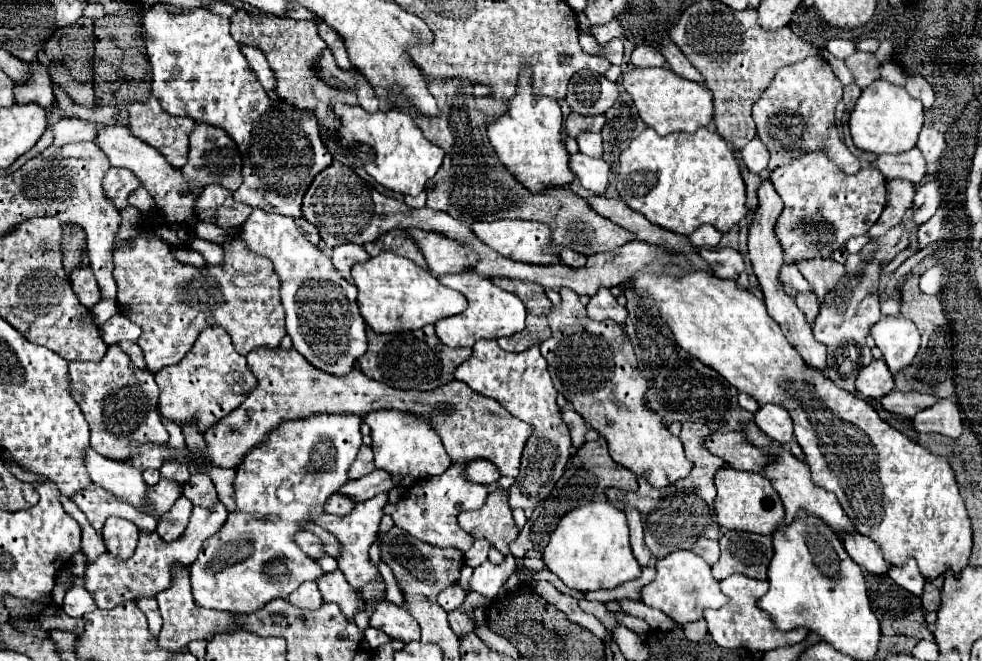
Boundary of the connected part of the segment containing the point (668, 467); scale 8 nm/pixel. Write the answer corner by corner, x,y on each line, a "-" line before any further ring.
560,289
560,297
562,297
562,303
554,305
546,317
548,325
552,329
552,337
540,345
540,351
548,361
548,371
552,375
556,391
562,393
574,405
574,409
584,417
588,427
596,429
608,441
610,457
616,463
620,463
622,467
636,473
638,477
646,475
646,479
652,487
666,487
666,485
690,475
692,465
684,455
680,439
670,435
668,429
662,425
660,415
646,407
644,395
648,391
648,381
638,371
638,363
636,363
636,355
632,349
630,337
614,321
602,321
602,323
592,321
586,315
586,307
580,303
580,299
574,291

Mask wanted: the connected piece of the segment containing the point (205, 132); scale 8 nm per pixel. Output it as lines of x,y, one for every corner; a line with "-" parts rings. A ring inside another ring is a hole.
198,123
196,129
190,135
190,153
188,153
188,163
182,167
184,179
194,181
196,185
212,185
220,183
222,187
236,191
242,183
242,159
236,143
218,127

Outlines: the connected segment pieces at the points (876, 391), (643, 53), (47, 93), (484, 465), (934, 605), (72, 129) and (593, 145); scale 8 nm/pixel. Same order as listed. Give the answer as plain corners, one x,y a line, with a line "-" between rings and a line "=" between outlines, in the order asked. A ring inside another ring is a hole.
884,359
872,361
856,377
856,391
864,399
882,399
892,389
894,389
894,377
892,377
890,369
886,367
=
638,45
634,51
632,51
632,65
634,67
662,67
664,65
664,57
660,51
656,49
650,49
646,45
=
30,63
30,67
34,67
34,75
30,75
30,83
16,83
14,87
16,103
38,103
44,109
48,109
54,101
48,67
40,63
=
476,459
474,463
468,463
466,467
466,477
474,483
484,483
484,485
490,485
490,483
496,483
500,479
500,473
498,469
490,463
490,461
484,461
484,459
=
930,583
924,585
924,593
922,593
922,611
936,611
940,605
940,591
936,587
932,587
=
58,119
56,123
52,123
54,145
62,147
62,145
74,143
74,141
94,141
98,127
106,127
106,125
80,121
80,119
=
584,133
584,135
578,135
576,141
578,141
578,147
584,155
602,157
602,137
600,137
600,133

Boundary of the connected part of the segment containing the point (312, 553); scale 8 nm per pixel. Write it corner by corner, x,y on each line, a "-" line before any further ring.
298,531
298,535
294,535
294,543
298,543
298,547
312,559
320,557
324,553
324,547
320,543
320,539
314,533
308,531

